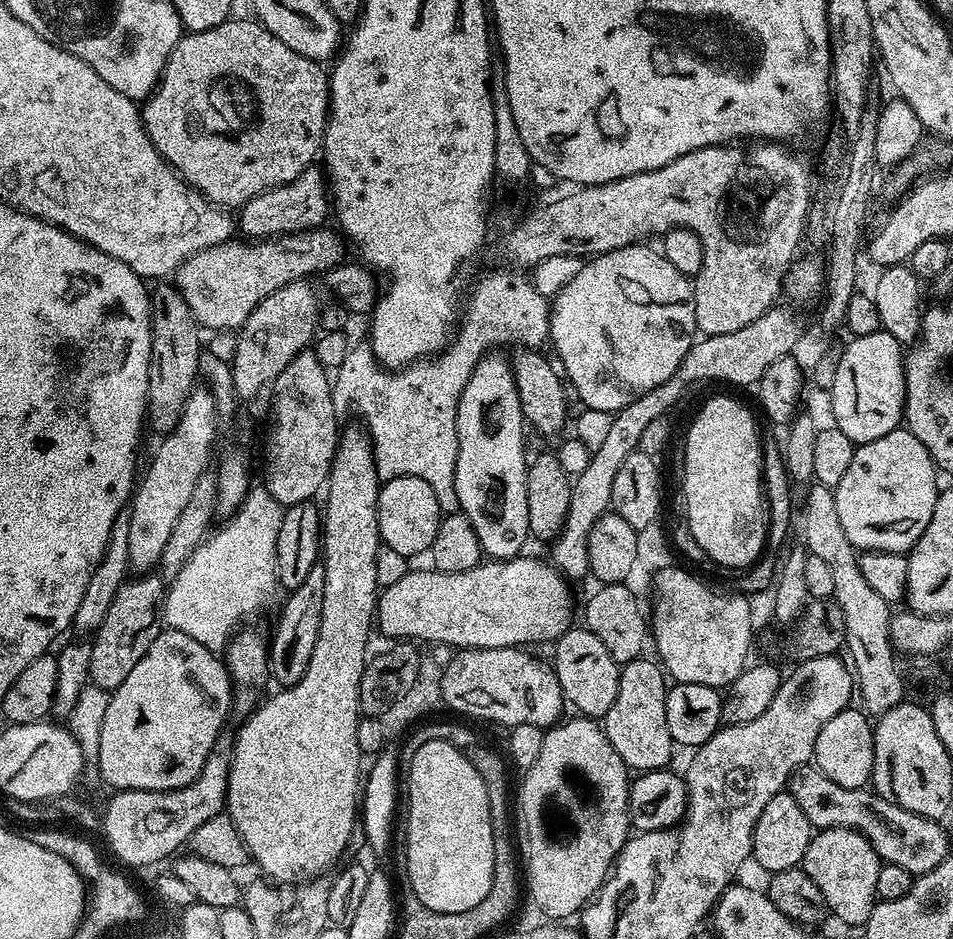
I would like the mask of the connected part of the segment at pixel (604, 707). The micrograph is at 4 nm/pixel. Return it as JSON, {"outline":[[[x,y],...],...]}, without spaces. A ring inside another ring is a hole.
{"outline":[[[573,626],[560,635],[555,641],[556,657],[550,660],[556,669],[558,686],[562,686],[562,694],[569,705],[577,708],[584,718],[602,718],[614,706],[614,698],[618,698],[618,682],[622,667],[614,658],[610,658],[610,650],[598,639],[589,628]]]}

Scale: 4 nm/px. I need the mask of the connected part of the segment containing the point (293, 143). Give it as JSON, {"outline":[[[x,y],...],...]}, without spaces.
{"outline":[[[229,18],[214,26],[210,30],[201,32],[188,32],[181,35],[180,40],[174,46],[170,58],[164,67],[164,73],[160,75],[160,81],[151,96],[142,104],[142,115],[144,117],[144,129],[154,142],[158,154],[181,176],[191,188],[196,189],[202,195],[211,200],[217,206],[223,206],[228,210],[239,209],[240,205],[246,203],[250,198],[262,194],[270,188],[277,188],[288,184],[298,174],[304,172],[305,168],[317,159],[324,143],[324,129],[328,126],[328,77],[329,73],[324,72],[317,61],[310,58],[302,58],[302,54],[294,54],[286,42],[278,42],[270,30],[261,26],[260,21],[255,18],[249,20],[235,20]]]}

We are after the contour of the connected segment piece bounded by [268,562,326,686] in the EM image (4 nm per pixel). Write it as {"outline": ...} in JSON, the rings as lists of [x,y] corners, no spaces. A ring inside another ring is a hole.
{"outline":[[[317,562],[302,584],[287,593],[288,601],[280,608],[280,617],[276,620],[272,636],[270,632],[268,649],[270,676],[277,680],[277,685],[298,683],[302,674],[306,674],[306,666],[310,666],[310,654],[314,654],[314,642],[318,642],[318,626],[322,622],[322,590],[325,586],[324,566]]]}

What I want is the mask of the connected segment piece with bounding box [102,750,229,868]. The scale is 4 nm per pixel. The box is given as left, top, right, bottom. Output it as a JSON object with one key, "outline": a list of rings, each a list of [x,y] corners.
{"outline":[[[220,750],[212,751],[198,776],[181,788],[171,788],[165,792],[113,791],[108,805],[102,808],[102,833],[108,839],[113,854],[132,868],[144,868],[167,856],[175,857],[187,845],[194,830],[206,822],[206,818],[214,818],[225,811],[228,761],[225,753],[223,756]]]}

